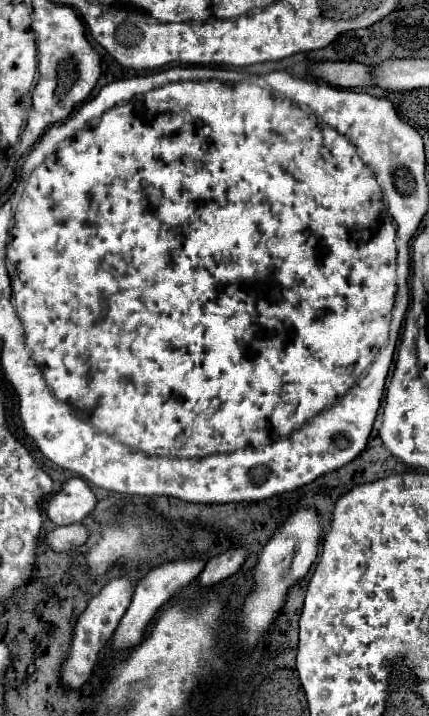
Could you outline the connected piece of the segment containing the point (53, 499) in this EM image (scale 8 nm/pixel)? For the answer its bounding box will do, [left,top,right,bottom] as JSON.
[43,477,97,525]

